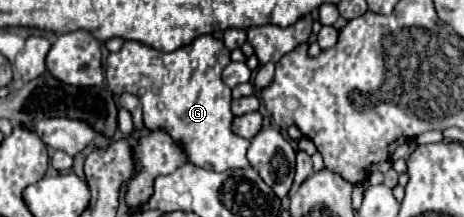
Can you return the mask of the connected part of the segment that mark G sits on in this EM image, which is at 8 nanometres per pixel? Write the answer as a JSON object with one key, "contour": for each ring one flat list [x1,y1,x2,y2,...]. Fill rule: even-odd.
{"contour":[[200,35,190,45,184,45,170,53,158,51,154,47,146,47,144,43,138,43,138,41,126,41,118,53,108,55,106,81,108,81,108,89,116,95,122,95,122,93,136,95,144,105,144,127,148,131,158,129,158,127,168,129,168,133,176,141,184,143,190,163,194,163,202,169,226,171,226,169,250,165,246,159,250,141,234,135,230,129,230,123,234,119,234,115,230,111,232,89,226,87,222,81,222,69,228,63,230,63,230,51,224,47,224,43,220,39,214,39,212,35]]}

